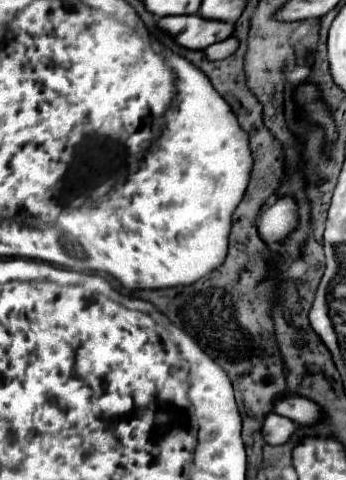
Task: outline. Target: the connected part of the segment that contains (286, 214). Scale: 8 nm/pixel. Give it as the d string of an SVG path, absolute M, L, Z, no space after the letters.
M277 196L257 218L257 232L265 244L283 242L297 228L297 202L293 196Z

